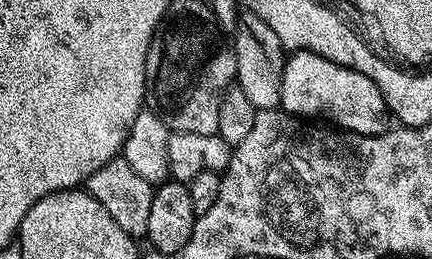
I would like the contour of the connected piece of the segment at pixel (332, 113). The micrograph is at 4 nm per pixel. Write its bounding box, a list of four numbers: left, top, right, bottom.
[281,51,392,136]

